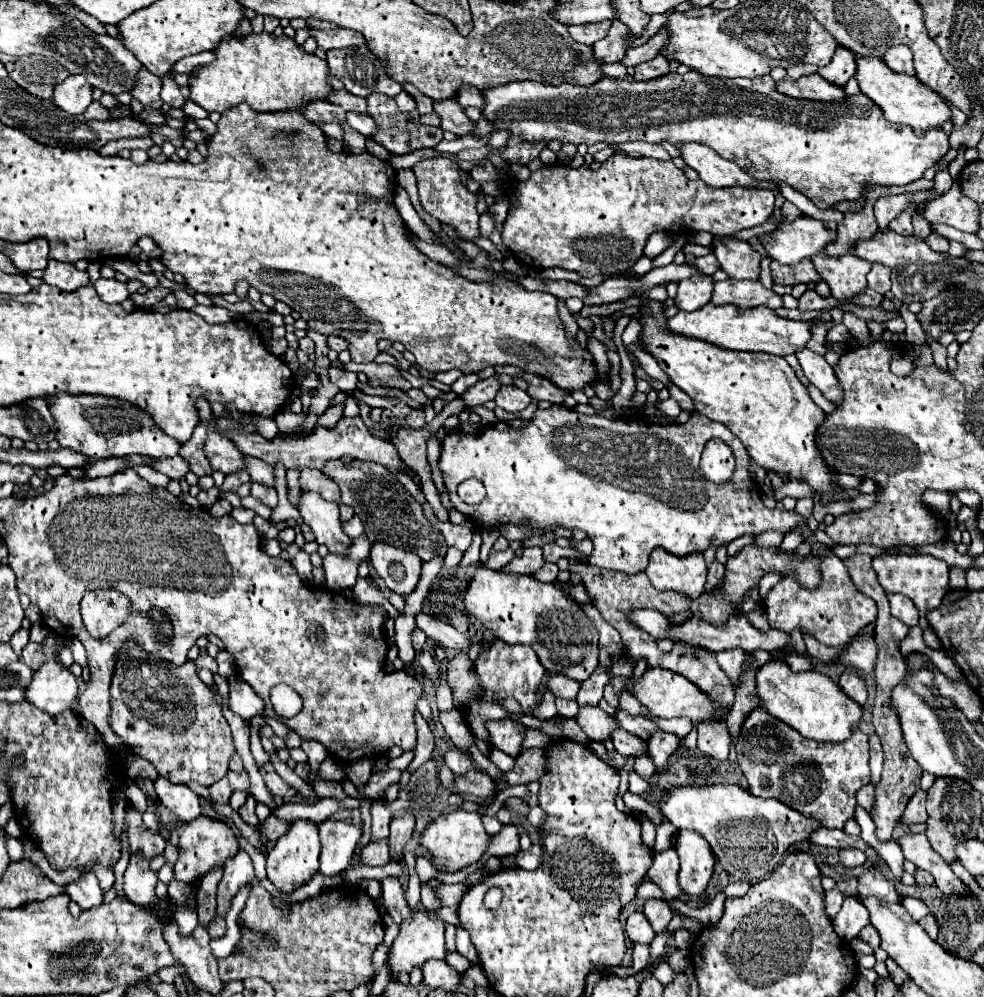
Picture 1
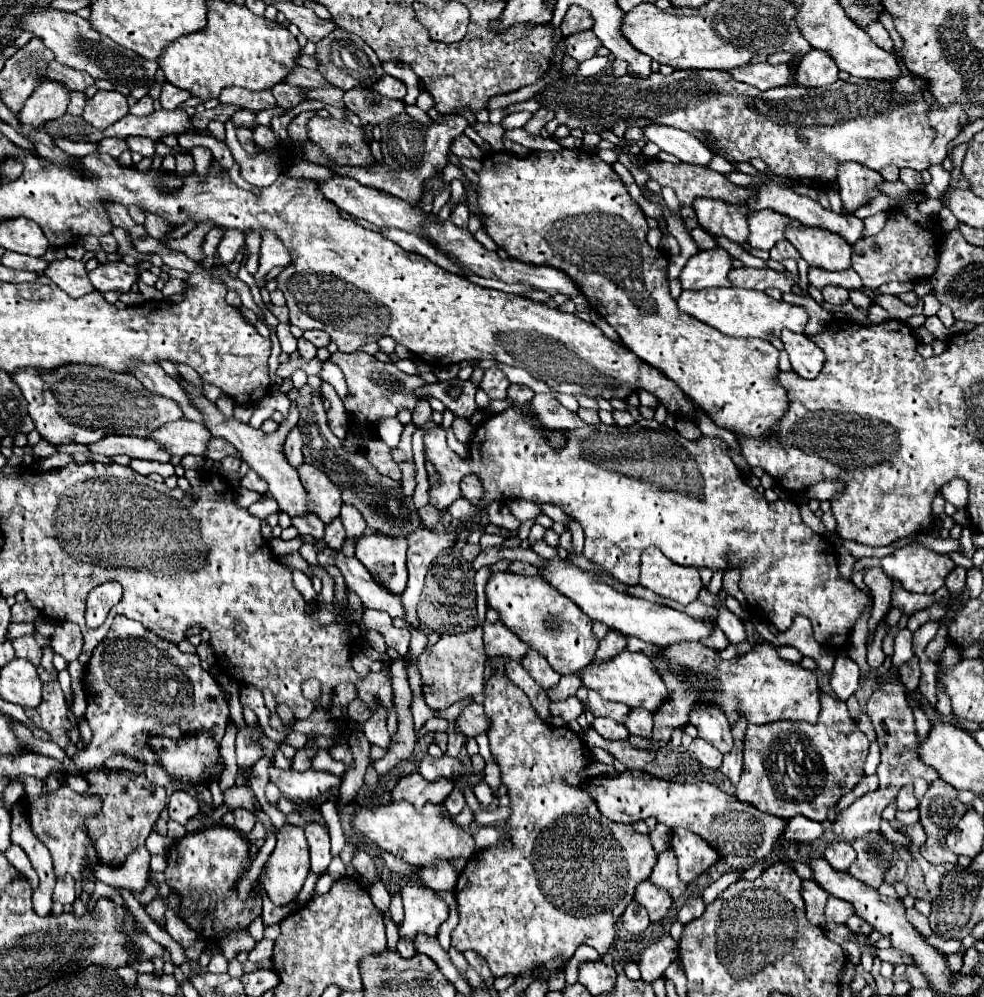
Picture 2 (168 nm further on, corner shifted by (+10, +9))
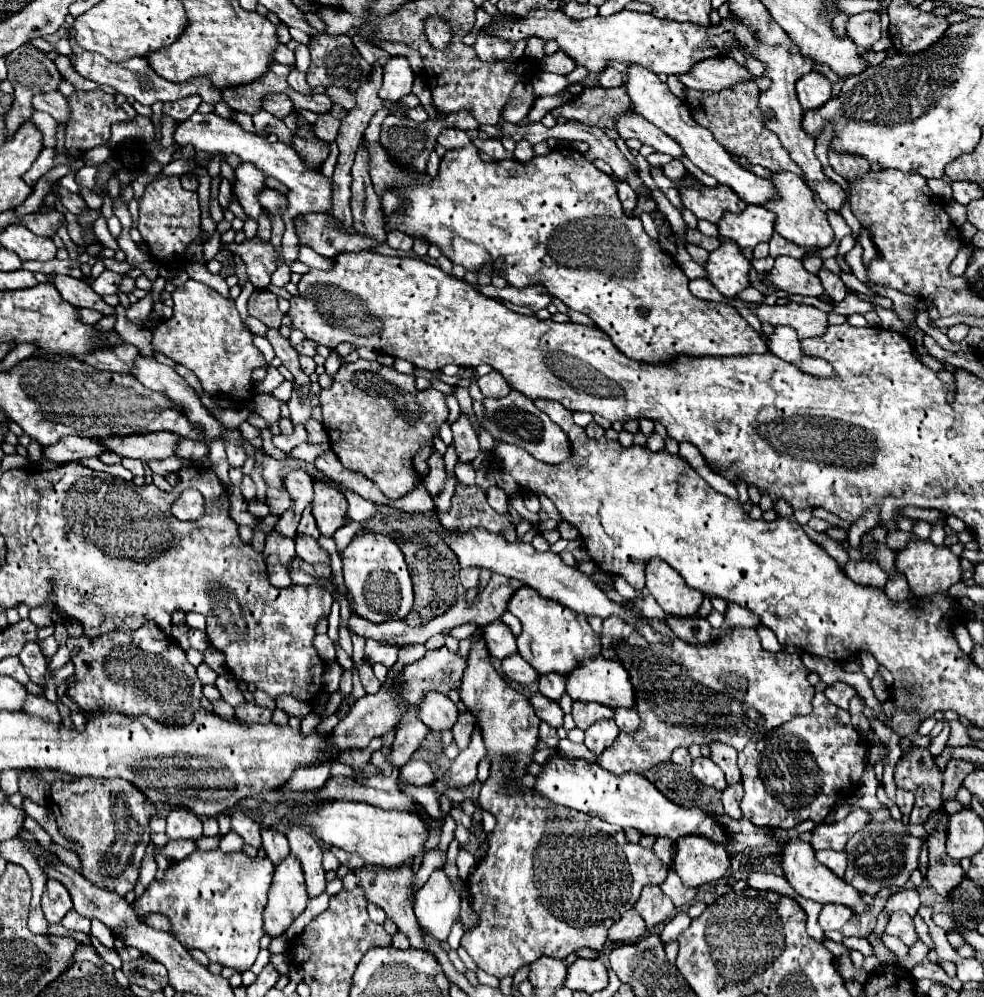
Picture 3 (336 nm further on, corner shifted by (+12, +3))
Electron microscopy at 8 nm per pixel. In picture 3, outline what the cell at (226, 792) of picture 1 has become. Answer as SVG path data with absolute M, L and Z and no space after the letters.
M260 823L260 827L262 827L262 831L264 831L264 835L262 835L262 841L264 841L264 851L266 851L266 857L274 863L274 865L278 865L280 861L284 861L286 857L288 857L288 853L290 853L290 847L288 847L288 839L282 835L282 833L278 833L278 831L272 831L272 829L268 829L268 827L264 827L262 823Z

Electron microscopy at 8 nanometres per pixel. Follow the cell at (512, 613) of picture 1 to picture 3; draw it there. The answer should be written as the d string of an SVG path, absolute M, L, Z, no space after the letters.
M520 587L516 595L508 603L508 611L514 613L522 623L522 635L518 637L518 651L540 675L544 673L560 673L568 675L578 667L580 659L594 657L600 653L600 637L592 631L586 617L568 611L560 603L552 599L544 599L532 587Z

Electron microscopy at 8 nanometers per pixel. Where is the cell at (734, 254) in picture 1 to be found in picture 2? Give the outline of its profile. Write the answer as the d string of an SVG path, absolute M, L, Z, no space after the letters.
M698 199L694 201L698 223L712 235L728 237L730 241L744 245L748 241L748 209L734 209L722 201Z

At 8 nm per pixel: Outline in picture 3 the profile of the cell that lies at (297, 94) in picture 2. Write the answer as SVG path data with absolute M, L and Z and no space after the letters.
M270 93L262 99L262 109L278 119L284 119L286 115L292 113L292 101L284 93Z

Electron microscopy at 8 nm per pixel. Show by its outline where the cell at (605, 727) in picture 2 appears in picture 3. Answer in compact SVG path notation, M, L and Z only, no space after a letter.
M598 721L598 723L592 723L586 731L586 739L584 739L584 745L598 757L618 735L618 727L614 721Z

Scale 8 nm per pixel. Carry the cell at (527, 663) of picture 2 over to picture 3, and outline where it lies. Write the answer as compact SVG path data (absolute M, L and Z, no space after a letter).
M518 653L510 655L508 659L502 659L502 671L510 681L522 683L522 685L532 685L538 679L538 673L532 665L528 665Z

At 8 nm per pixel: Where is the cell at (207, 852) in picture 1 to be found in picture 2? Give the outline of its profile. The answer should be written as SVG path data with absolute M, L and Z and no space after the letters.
M206 827L186 833L174 843L174 853L168 853L166 883L180 895L182 907L178 917L206 939L220 939L226 929L246 929L250 921L262 913L258 891L250 901L240 901L236 895L236 881L242 869L250 865L246 839L228 827Z

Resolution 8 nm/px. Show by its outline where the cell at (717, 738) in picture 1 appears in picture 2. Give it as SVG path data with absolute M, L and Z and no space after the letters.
M696 737L696 739L692 741L690 751L692 751L694 757L696 757L704 767L708 767L708 769L718 769L718 767L722 765L722 753L720 753L714 745L710 745L708 741L704 741L704 739L700 739L700 737Z

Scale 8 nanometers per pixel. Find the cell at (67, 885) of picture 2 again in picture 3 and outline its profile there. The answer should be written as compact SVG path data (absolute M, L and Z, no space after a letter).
M48 879L46 889L42 893L42 911L48 925L60 923L70 909L72 909L72 899L68 891L64 891L64 885L56 883L54 879Z

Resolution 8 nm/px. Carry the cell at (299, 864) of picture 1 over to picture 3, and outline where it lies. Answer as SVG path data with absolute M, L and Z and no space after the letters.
M288 855L288 859L284 859L284 863L280 863L280 867L276 867L274 871L274 881L268 893L268 905L264 907L264 933L272 939L284 935L286 929L294 923L294 919L306 909L306 901L308 895L304 873L300 871L300 863L296 863L296 859Z

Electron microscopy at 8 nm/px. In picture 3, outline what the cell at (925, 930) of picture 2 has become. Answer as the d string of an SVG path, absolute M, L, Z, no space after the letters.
M906 911L892 913L890 923L886 927L886 933L902 939L908 947L912 947L918 941L918 935L916 935L916 929L914 929L914 921Z

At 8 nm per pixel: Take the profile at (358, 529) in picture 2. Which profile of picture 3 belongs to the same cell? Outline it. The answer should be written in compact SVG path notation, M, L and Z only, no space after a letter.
M358 359L356 363L344 363L344 365L340 367L340 371L338 371L336 377L334 377L332 387L320 391L320 407L322 407L322 415L324 415L322 425L324 425L326 433L328 433L330 447L332 447L332 451L338 455L340 463L342 463L344 467L348 467L350 471L356 471L356 473L366 475L368 479L372 479L372 481L380 487L380 491L382 491L386 497L396 497L396 499L400 499L400 497L404 497L408 491L412 491L412 489L414 489L414 483L420 481L420 479L428 473L428 463L426 463L426 461L428 461L428 457L430 457L432 451L434 451L434 437L438 435L440 425L448 419L446 397L444 397L440 391L436 391L436 389L432 389L432 387L426 389L426 391L418 391L412 375L398 373L398 371L392 369L392 367L384 367L384 365L380 365L378 361L366 361L366 359Z

